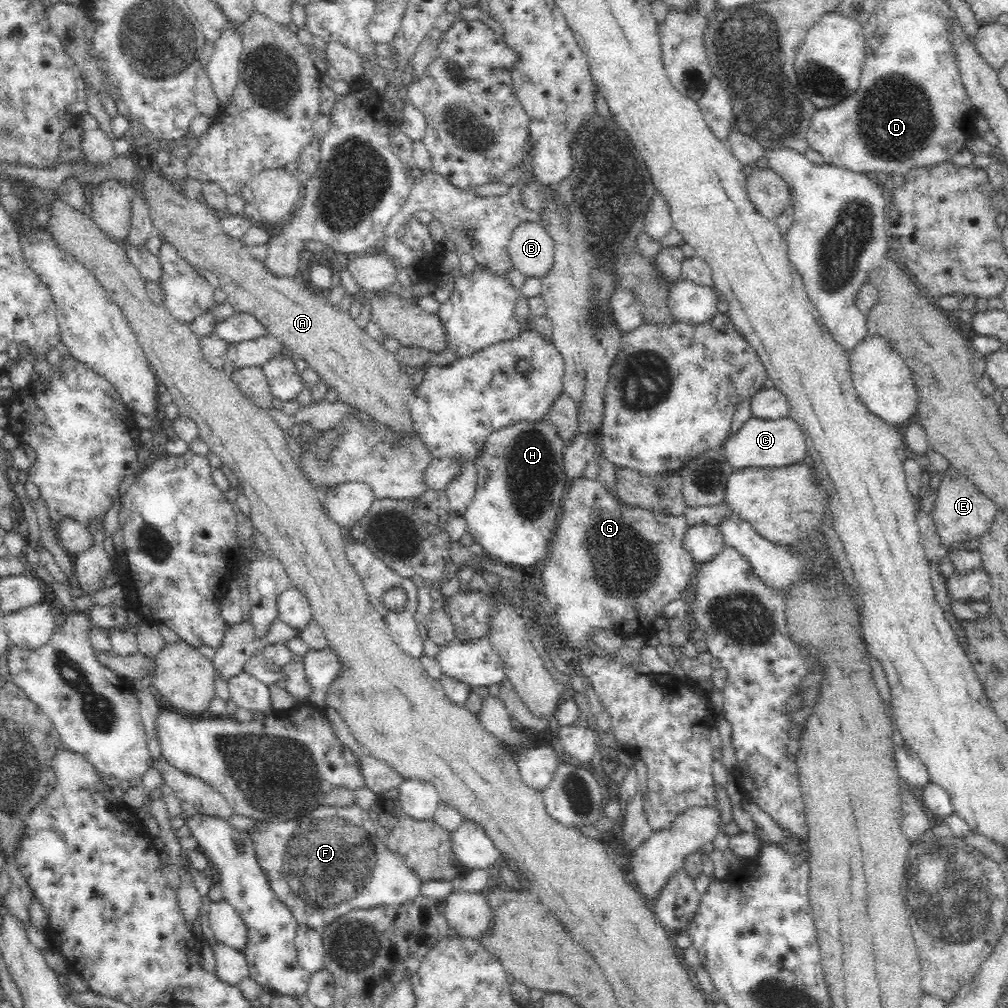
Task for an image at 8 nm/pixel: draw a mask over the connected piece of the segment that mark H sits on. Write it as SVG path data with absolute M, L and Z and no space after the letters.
M548 417L519 420L488 435L474 460L477 486L472 503L465 513L467 532L472 535L475 543L482 545L487 559L504 564L518 564L524 569L548 556L550 541L557 530L561 504L566 494L563 454L567 445L558 427Z

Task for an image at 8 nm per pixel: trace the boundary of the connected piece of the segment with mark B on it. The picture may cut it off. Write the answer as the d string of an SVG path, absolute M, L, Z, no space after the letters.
M541 221L520 224L507 246L513 266L526 278L544 279L554 265L554 243Z

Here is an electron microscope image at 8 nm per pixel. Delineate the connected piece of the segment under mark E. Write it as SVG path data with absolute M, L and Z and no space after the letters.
M948 467L942 474L940 484L934 500L934 509L929 512L934 519L937 534L942 543L950 548L954 544L964 543L971 539L979 539L988 528L994 523L996 518L996 505L984 497L970 480L966 479L958 470Z

